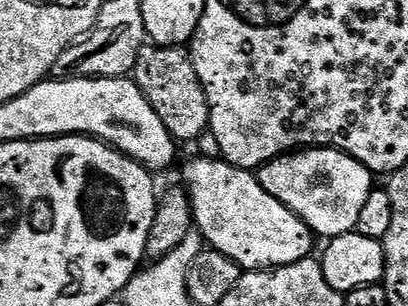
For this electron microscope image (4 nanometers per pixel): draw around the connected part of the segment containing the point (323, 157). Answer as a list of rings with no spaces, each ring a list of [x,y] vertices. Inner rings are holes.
[[[330,145],[278,155],[259,168],[257,178],[269,194],[281,201],[281,205],[301,217],[312,233],[324,235],[327,241],[354,231],[361,208],[373,190],[373,173],[369,168]]]

